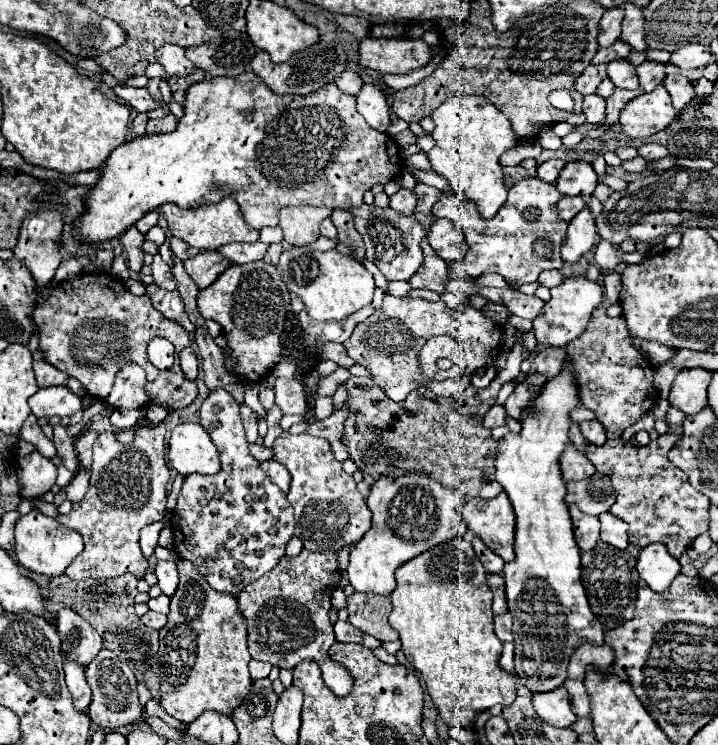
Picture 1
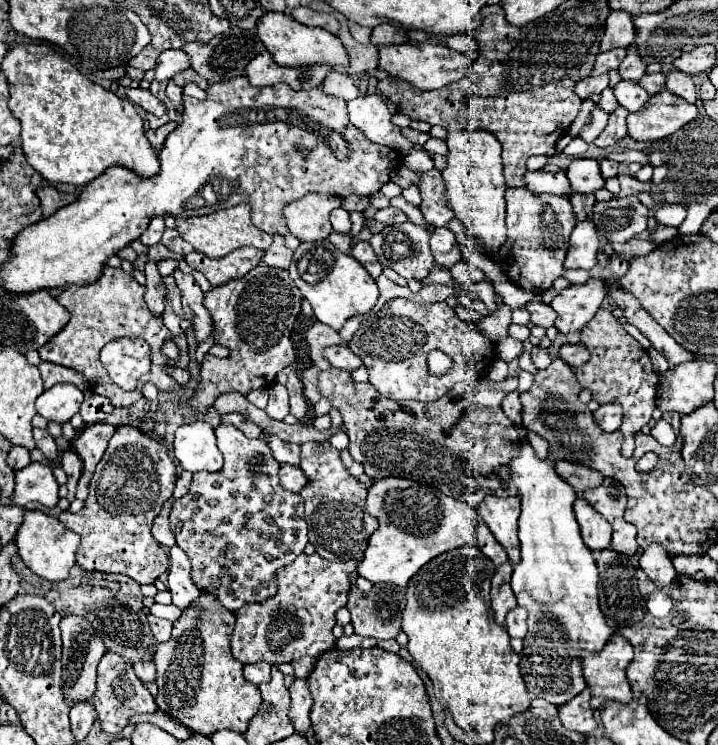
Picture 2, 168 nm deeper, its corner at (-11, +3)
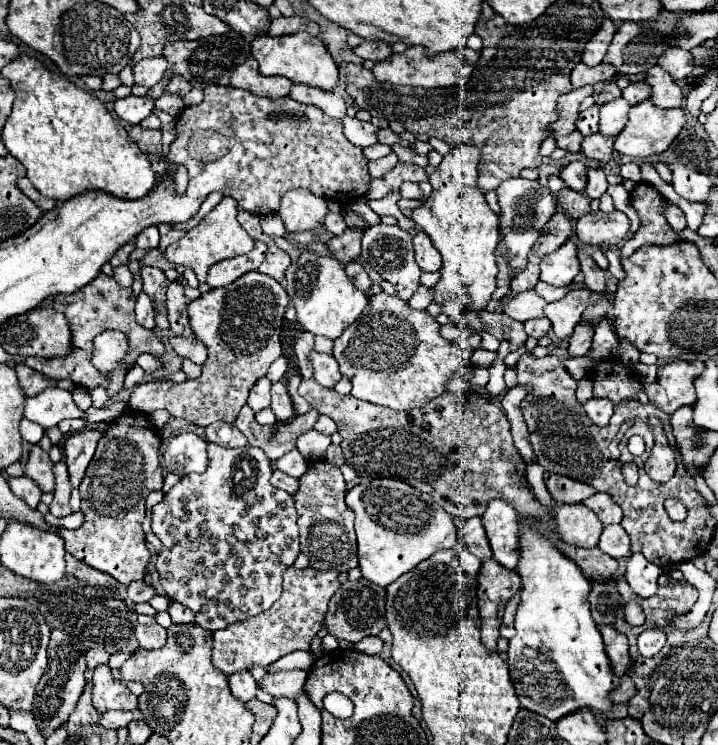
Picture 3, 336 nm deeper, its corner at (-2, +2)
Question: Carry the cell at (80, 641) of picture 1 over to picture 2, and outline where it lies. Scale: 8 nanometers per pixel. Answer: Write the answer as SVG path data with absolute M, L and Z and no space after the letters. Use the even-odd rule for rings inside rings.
M67 615L61 619L61 635L63 635L63 697L69 707L79 701L89 701L95 693L95 677L97 677L97 663L105 653L103 641L93 635L93 629L83 621L83 617Z

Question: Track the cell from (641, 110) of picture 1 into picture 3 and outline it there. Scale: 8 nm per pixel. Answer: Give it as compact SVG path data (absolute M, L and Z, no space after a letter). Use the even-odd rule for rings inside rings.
M650 100L646 102L640 102L638 106L632 106L630 114L628 114L628 124L624 126L624 130L616 136L616 142L614 142L614 148L622 154L628 154L632 158L648 158L652 154L660 154L664 152L672 140L680 134L682 126L686 124L686 116L684 116L684 110L682 108L672 108L672 110L666 110L666 108L658 108L654 106Z

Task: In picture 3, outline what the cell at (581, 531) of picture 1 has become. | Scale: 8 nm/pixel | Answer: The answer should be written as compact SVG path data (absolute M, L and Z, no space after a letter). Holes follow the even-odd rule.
M566 504L566 506L554 506L554 520L556 520L556 532L562 542L578 548L596 548L600 534L602 534L602 522L590 508L584 504Z

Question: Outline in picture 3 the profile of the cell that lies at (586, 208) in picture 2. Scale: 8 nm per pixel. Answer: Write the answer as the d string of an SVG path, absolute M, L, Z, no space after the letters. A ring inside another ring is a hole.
M564 188L558 192L556 198L558 198L558 204L562 206L562 210L572 220L578 220L590 212L590 198L586 198L586 194L582 194L582 192L574 192L570 188Z

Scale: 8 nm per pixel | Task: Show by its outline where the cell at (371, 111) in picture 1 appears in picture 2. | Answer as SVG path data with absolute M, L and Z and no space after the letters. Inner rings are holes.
M365 95L357 97L355 101L347 103L349 109L349 121L373 143L387 145L391 149L397 149L401 153L411 151L413 143L407 141L399 127L391 123L391 111L387 107L387 101L379 95Z

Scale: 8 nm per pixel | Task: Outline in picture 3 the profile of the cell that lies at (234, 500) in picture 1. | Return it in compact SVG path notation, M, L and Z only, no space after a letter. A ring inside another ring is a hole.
M208 442L210 464L204 474L182 478L160 504L152 508L152 532L162 540L164 552L154 560L166 596L188 606L206 630L220 630L232 622L256 616L282 594L282 572L300 554L294 498L270 484L272 466L258 448L224 448Z

